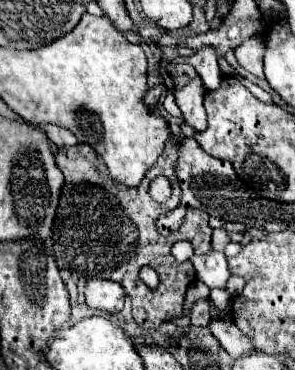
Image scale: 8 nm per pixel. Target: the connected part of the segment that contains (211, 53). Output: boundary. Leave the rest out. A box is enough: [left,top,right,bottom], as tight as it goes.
[172,46,221,90]

